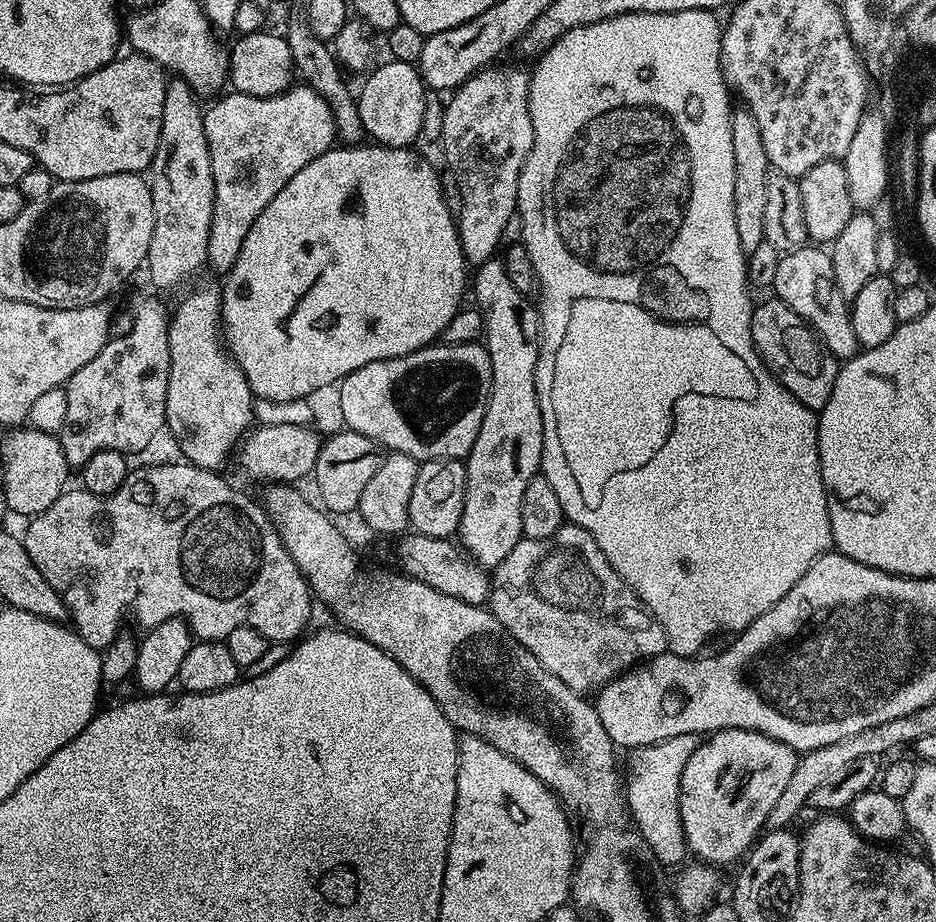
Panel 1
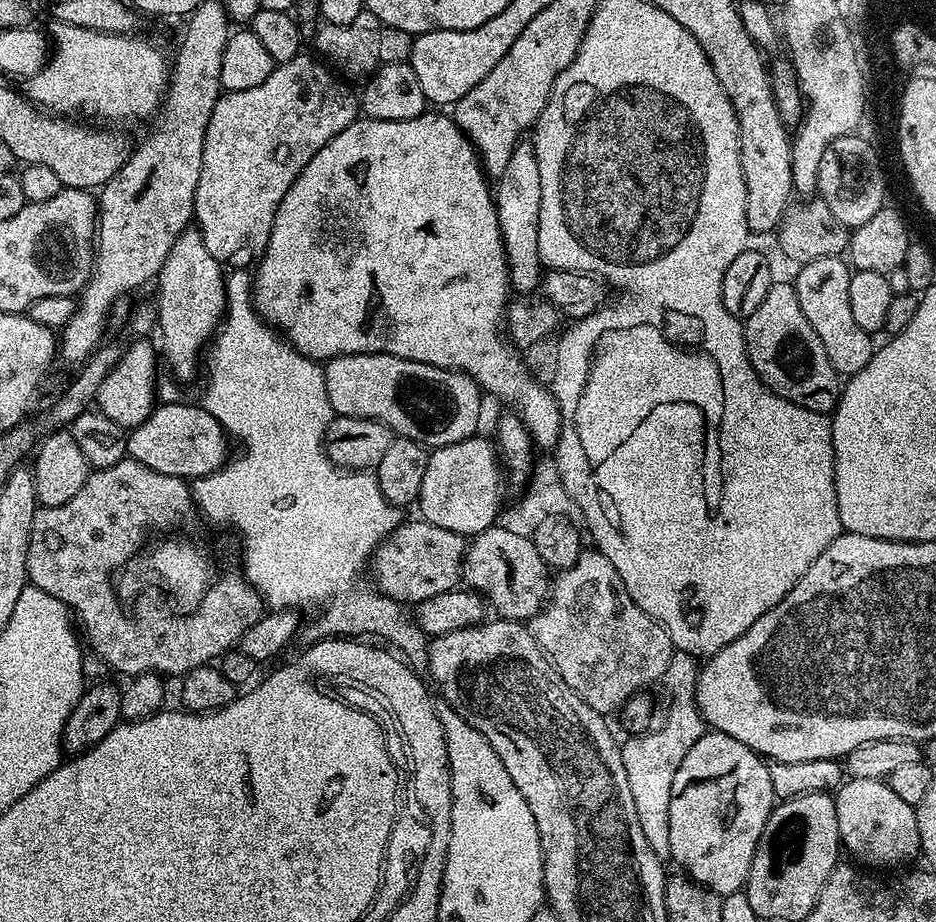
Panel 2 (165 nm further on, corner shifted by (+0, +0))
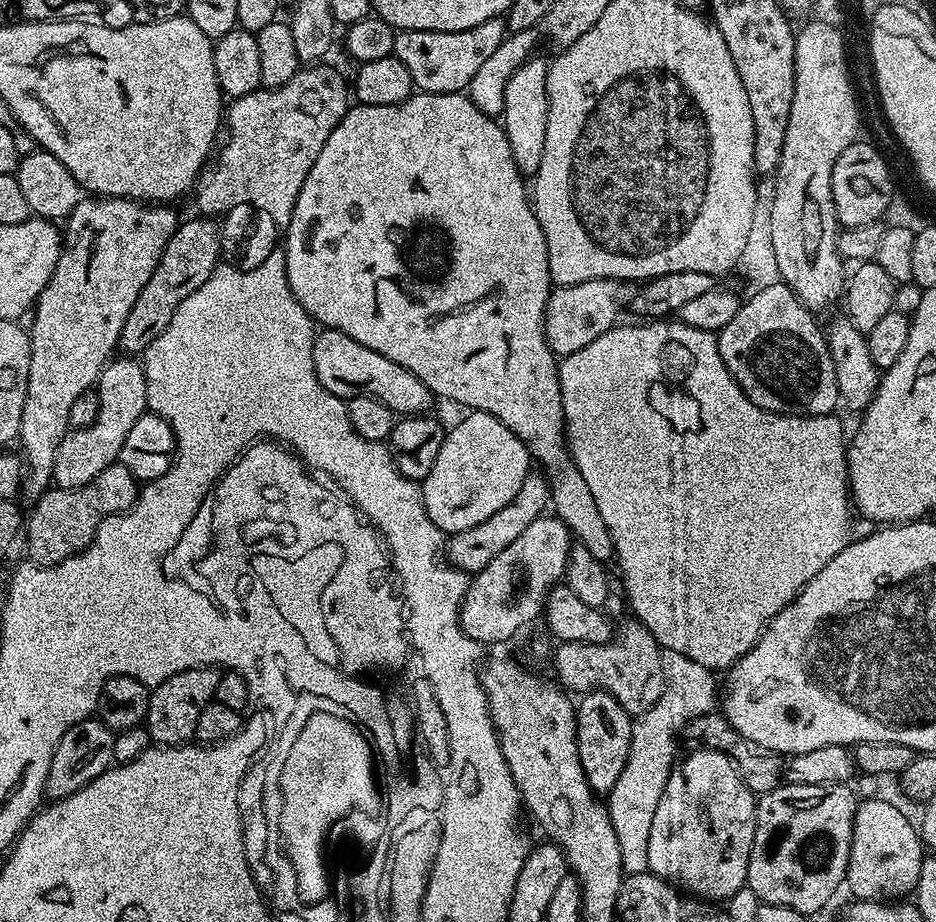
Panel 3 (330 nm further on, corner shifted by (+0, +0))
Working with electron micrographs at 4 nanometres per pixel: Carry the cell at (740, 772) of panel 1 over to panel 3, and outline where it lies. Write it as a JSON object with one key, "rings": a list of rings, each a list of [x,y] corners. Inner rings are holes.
{"rings":[[[705,747],[687,754],[689,756],[685,760],[683,757],[673,767],[666,782],[666,790],[662,790],[662,802],[658,802],[654,822],[650,825],[648,871],[705,902],[727,902],[748,883],[748,863],[756,829],[757,797],[744,785],[740,771],[726,754]]]}

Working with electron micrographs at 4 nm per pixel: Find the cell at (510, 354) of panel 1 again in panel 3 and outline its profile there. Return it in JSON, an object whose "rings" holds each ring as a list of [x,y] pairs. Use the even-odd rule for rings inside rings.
{"rings":[[[540,54],[533,55],[518,68],[506,84],[504,91],[504,115],[502,123],[504,133],[510,142],[510,154],[514,154],[514,162],[518,166],[520,175],[525,178],[535,177],[538,166],[542,166],[542,154],[546,150],[546,118],[548,117],[548,95],[546,94],[546,74],[549,61],[543,60]]]}

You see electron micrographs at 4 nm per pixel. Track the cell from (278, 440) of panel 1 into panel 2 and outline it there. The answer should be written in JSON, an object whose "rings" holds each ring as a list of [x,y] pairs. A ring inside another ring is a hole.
{"rings":[[[164,402],[152,409],[151,414],[137,428],[127,433],[127,455],[133,460],[158,470],[158,474],[182,476],[192,482],[201,476],[208,476],[229,459],[230,437],[224,428],[199,403],[180,404]]]}

